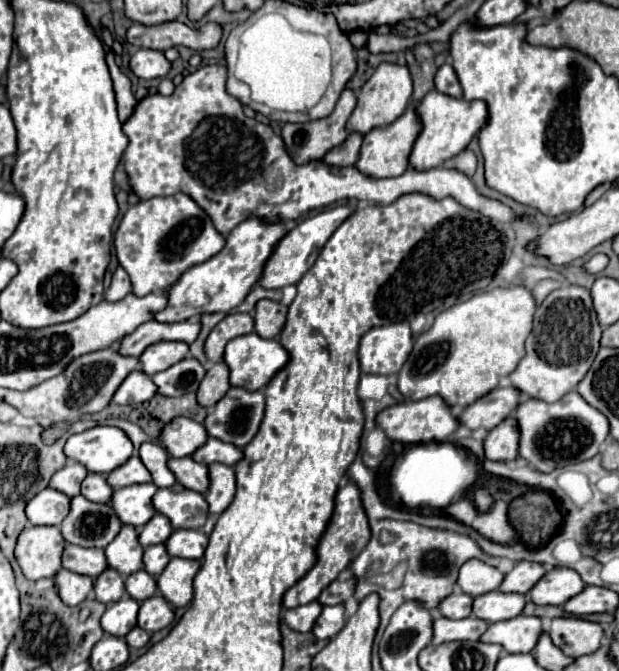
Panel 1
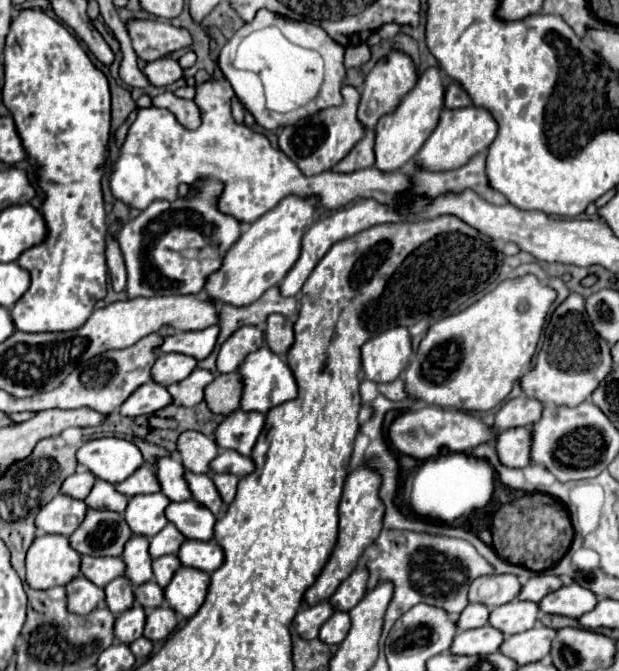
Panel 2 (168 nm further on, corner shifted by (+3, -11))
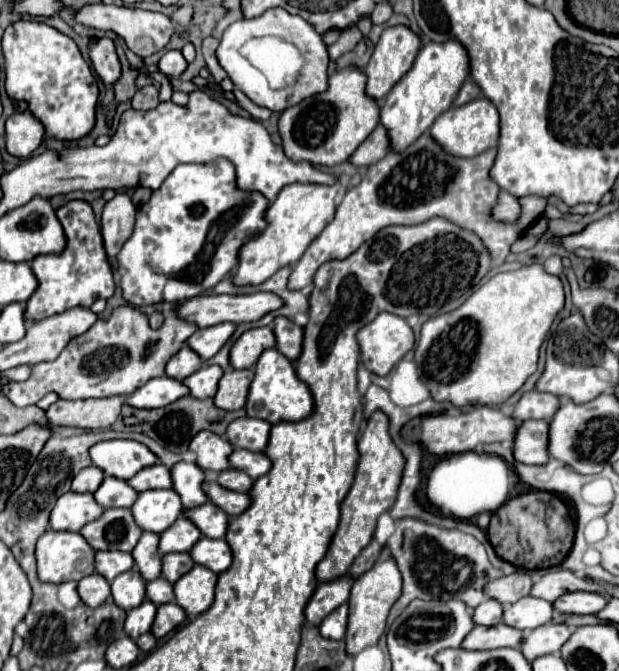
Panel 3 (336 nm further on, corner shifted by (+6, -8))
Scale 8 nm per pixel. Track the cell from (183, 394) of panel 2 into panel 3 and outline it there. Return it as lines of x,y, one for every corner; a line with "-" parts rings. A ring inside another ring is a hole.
204,365
190,377
186,377
182,383
190,389
190,395
196,399
214,397
218,379
222,377
222,369
218,365

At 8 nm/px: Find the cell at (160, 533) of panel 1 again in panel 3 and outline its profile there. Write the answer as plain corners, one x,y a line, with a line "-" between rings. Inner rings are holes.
178,517
174,521
174,525
170,525
164,533
160,533
160,543
158,543
158,551
162,555
166,553
174,553
174,551
190,551
192,545
200,539
200,531
198,527
186,519
186,517

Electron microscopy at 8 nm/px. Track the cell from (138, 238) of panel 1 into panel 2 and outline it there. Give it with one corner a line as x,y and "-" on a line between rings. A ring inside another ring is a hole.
201,178
193,184
181,184
177,200
173,202
155,200
137,218
123,224
119,232
119,244
121,244
121,252
125,256
125,266
127,266
125,292
131,300
139,296
199,294
205,288
207,278
221,268
227,250
241,236
241,224
231,214
225,214
217,208
221,192
223,192
223,182
215,178

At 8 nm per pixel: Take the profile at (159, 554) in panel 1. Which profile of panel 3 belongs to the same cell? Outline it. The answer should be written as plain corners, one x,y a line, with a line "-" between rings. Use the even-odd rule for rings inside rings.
168,553
162,557
162,575
168,583
176,583
184,573
192,569
192,559
188,553

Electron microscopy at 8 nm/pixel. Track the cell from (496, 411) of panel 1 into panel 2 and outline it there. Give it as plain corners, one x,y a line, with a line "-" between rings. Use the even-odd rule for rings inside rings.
519,396
509,400
497,414
495,414
495,430
509,430
517,426
533,426
541,420
543,404
529,396

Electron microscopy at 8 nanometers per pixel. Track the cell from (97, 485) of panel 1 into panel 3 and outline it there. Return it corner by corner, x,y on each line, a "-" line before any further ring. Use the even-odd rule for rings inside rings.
104,477
100,489
96,489
94,499
98,505
106,507
130,507
136,501
138,493
122,479
116,477

